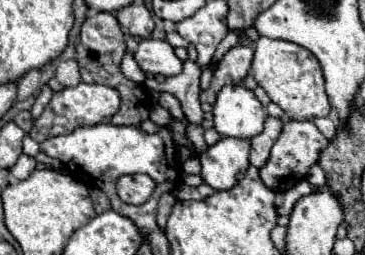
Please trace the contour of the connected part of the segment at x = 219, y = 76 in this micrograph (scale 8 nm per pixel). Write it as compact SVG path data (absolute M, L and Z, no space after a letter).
M243 45L231 47L223 55L223 59L219 61L219 65L217 65L217 69L213 73L209 89L203 91L203 101L213 105L217 93L221 91L221 87L241 83L245 79L245 75L249 73L251 59L253 59L253 49L251 47L243 47Z

